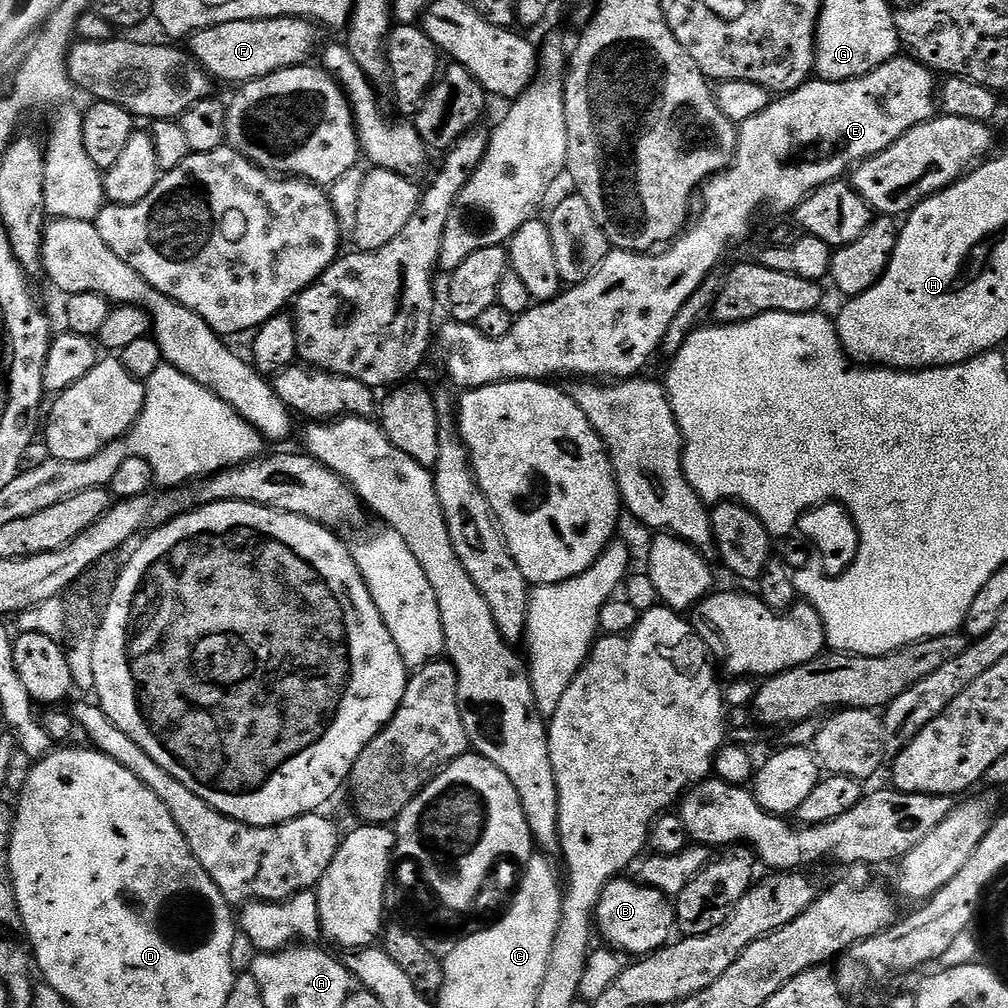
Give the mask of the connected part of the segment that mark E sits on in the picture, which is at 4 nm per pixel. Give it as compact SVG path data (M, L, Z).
M897 58L895 60L891 60L890 62L886 62L882 66L878 66L874 71L872 71L870 74L866 74L865 76L859 76L858 78L854 78L853 80L843 80L842 82L830 82L829 80L821 80L819 78L812 78L809 79L801 88L796 88L792 92L786 92L780 95L777 95L775 99L773 99L771 102L768 103L766 106L766 110L762 110L762 114L754 114L754 118L746 118L743 120L742 123L738 126L738 131L736 134L736 157L732 159L732 164L729 168L727 168L726 171L720 172L717 174L717 176L712 177L711 180L707 181L703 185L702 188L702 196L704 192L704 205L700 208L700 217L693 219L691 223L689 223L688 227L684 229L683 232L680 233L679 236L676 237L675 240L672 241L671 244L667 245L666 250L656 250L653 251L651 254L646 252L621 252L619 250L612 250L609 251L608 257L604 259L602 262L602 266L598 266L598 270L594 270L594 274L590 278L586 278L586 282L582 282L581 284L574 284L571 285L567 290L561 291L560 295L555 296L552 300L546 300L540 303L537 303L535 306L528 309L527 312L524 312L521 314L521 316L515 317L512 321L512 329L510 330L510 334L506 334L502 338L498 338L495 340L494 338L486 338L486 334L482 334L479 330L477 330L475 324L457 324L455 322L448 322L448 325L445 326L444 329L439 332L438 335L435 337L434 340L434 352L436 348L436 352L438 355L440 355L440 364L442 367L444 367L444 372L446 375L449 376L450 379L453 380L454 383L457 384L458 387L460 387L460 390L471 390L473 388L481 388L482 386L486 386L487 384L500 384L504 380L542 380L547 381L549 378L556 378L552 376L576 376L572 378L611 378L613 381L617 380L626 380L629 378L636 378L641 375L640 372L643 370L644 367L648 364L648 359L651 358L652 355L655 354L655 352L658 352L658 349L663 345L664 342L664 335L666 334L666 330L670 330L670 322L674 322L674 314L678 314L678 310L682 310L682 306L685 304L685 302L688 301L690 298L690 294L694 294L694 290L698 290L698 286L702 286L705 282L705 280L709 279L713 275L712 272L715 270L716 267L719 266L720 263L724 260L724 255L727 254L728 251L731 250L732 247L735 246L735 244L740 244L743 242L744 239L747 238L748 235L752 232L752 219L756 216L756 211L759 210L759 208L768 207L770 211L772 212L788 212L788 214L795 213L796 209L799 208L802 201L804 201L808 195L811 194L814 190L818 190L822 186L826 186L830 182L834 182L835 180L841 179L849 170L855 169L856 165L863 162L863 160L868 160L872 156L878 155L882 150L886 150L891 144L894 142L898 142L898 138L902 138L902 134L906 134L910 131L911 128L914 126L918 126L922 122L926 122L927 120L931 120L933 116L937 115L938 112L938 80L937 77L934 75L932 69L925 66L925 64L920 64L917 62L917 60L913 60L911 58Z

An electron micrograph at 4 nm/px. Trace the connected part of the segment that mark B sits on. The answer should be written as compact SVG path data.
M628 878L612 880L602 890L594 913L595 927L599 935L601 932L613 944L609 945L621 953L629 952L632 958L653 955L673 939L676 928L676 910L673 901L664 892L647 888L632 878L624 879Z

